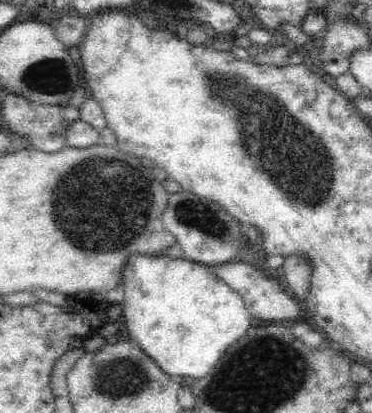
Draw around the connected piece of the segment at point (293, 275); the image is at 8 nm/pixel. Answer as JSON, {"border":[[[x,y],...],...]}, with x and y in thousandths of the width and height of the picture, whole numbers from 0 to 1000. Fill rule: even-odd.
{"border":[[[777,620],[758,642],[766,700],[820,738],[831,709],[831,666],[836,634],[815,620]]]}

